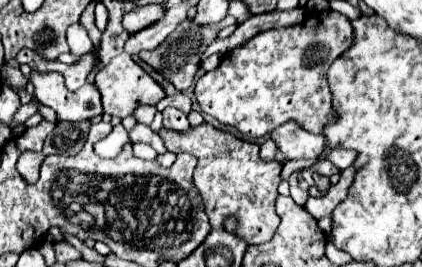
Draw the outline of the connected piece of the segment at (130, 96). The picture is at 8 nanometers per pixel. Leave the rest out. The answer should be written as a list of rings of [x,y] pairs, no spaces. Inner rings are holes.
[[[126,53],[118,55],[116,59],[112,59],[112,63],[108,63],[108,67],[102,67],[96,73],[96,87],[102,95],[104,113],[108,113],[112,117],[128,117],[128,115],[132,115],[134,107],[156,105],[164,97],[162,87],[138,63],[134,63],[132,57],[128,57]]]

